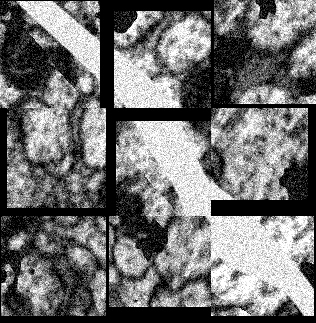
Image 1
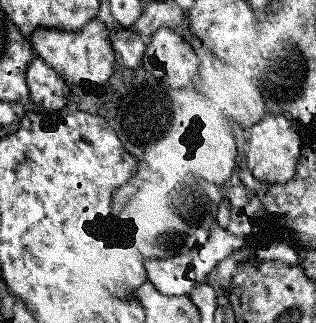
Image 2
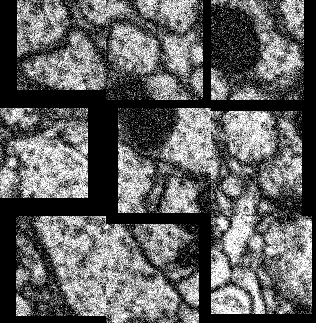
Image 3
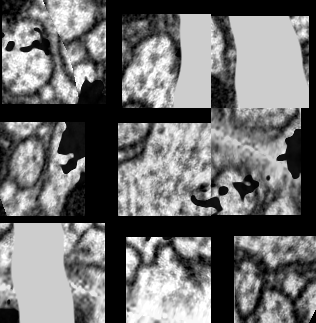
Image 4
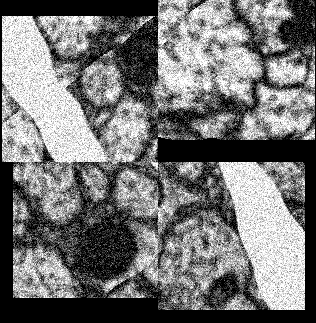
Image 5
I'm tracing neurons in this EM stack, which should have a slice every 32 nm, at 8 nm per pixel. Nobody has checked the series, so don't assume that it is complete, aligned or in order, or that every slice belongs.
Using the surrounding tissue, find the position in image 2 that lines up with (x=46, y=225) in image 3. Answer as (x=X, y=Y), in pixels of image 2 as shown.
(x=6, y=184)

